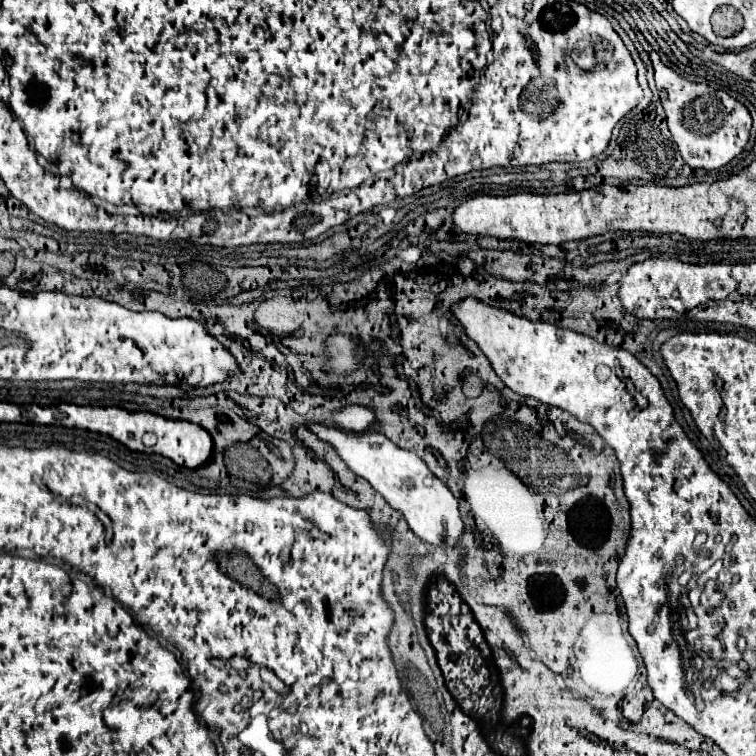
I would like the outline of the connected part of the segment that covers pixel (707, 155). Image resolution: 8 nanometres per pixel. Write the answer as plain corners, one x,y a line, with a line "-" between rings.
655,63
653,69
659,97
667,113
669,131
679,147
681,157
691,169
721,169
745,151
751,131
751,115
745,105
741,105
737,99
733,99
721,89
713,89
705,83
693,83
679,77
663,63

